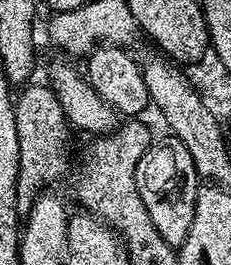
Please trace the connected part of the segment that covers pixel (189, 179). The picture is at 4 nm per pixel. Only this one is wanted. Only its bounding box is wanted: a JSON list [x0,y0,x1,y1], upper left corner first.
[136,133,200,249]

